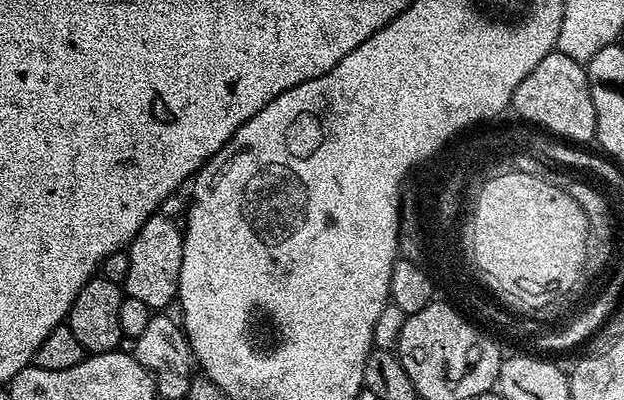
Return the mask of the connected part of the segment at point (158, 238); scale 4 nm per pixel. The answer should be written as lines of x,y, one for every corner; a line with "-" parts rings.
164,213
150,215
135,234
130,247
126,248
129,257
128,275
121,284
126,298
142,301
146,307
164,309
177,299
181,261
183,260
183,231

